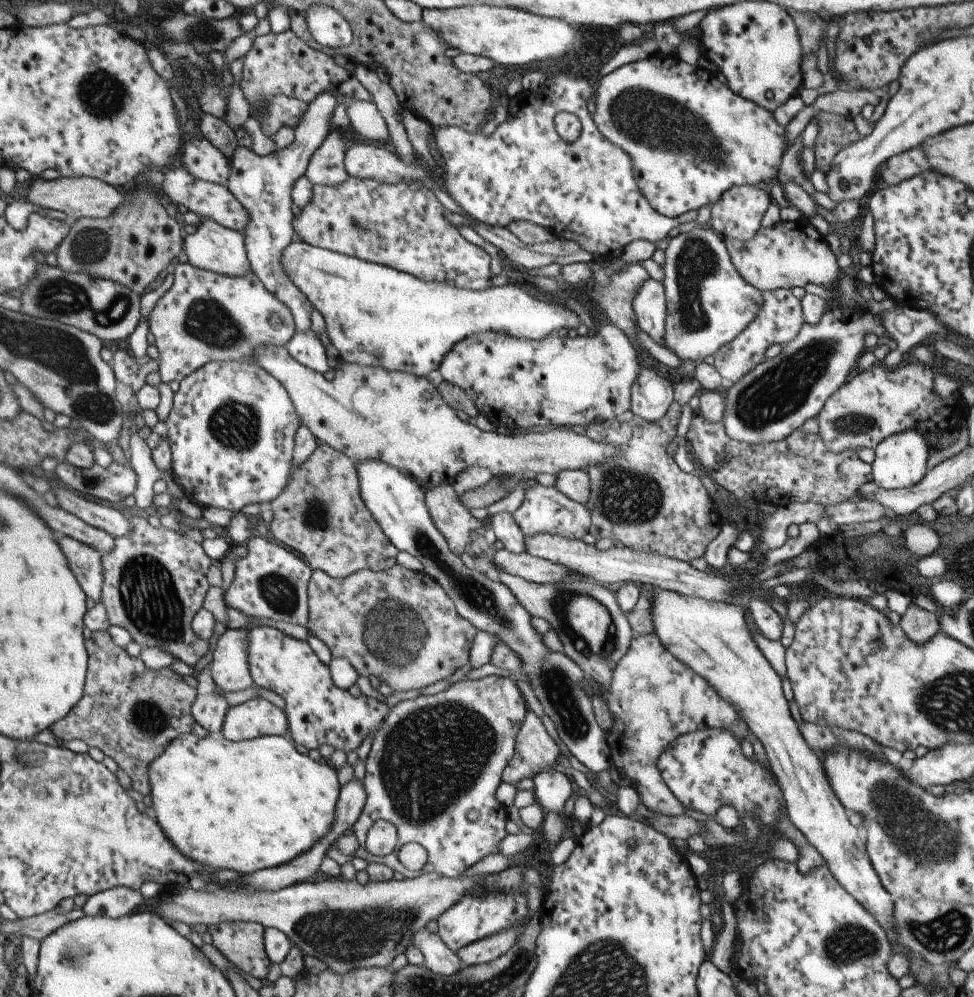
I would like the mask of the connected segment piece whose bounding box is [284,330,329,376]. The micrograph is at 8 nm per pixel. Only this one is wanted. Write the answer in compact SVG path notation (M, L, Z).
M311 330L295 331L284 348L293 360L299 362L299 365L305 366L321 376L329 370L323 345Z

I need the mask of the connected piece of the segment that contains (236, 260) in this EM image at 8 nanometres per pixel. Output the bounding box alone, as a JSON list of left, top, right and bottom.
[181,218,250,276]

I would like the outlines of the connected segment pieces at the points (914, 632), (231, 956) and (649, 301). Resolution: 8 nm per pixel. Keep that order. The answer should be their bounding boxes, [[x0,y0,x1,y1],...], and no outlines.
[[900,603,940,644],[207,921,271,980],[633,278,667,348]]

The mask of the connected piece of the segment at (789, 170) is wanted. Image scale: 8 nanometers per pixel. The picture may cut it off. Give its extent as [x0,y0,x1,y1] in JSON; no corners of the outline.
[776,135,815,199]

